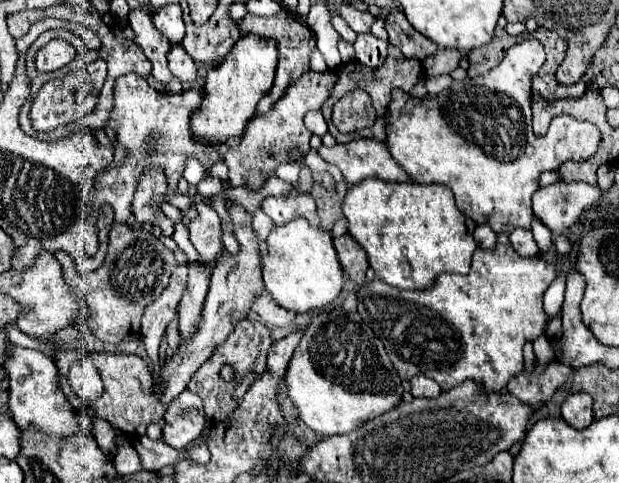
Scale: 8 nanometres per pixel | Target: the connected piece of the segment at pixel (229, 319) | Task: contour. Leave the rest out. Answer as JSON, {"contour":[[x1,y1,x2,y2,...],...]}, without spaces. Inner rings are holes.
{"contour":[[230,201,226,205,230,223,232,223,232,233,236,237,236,241,240,243,240,251,238,255,230,255,226,251,226,247,222,249,222,253,218,255,218,261,214,265,212,277,210,277,210,291,206,295,204,301,204,309,202,309,202,321,198,323,198,333,194,333,194,337,190,337,188,345,186,341,180,341,180,347,170,353,168,361,162,365,160,369,160,377,154,381,154,397,162,403,168,405,174,397,178,397,186,385,188,379,196,373,196,369,206,363,206,359,210,359,210,353,214,351,214,347,222,341,226,341,226,337,234,331,234,325,238,325,240,319,246,319,252,303,264,293,264,285,262,285,262,275,260,275,260,249,258,249,258,239,256,239,256,231,252,229,252,213,246,211,240,203]]}

